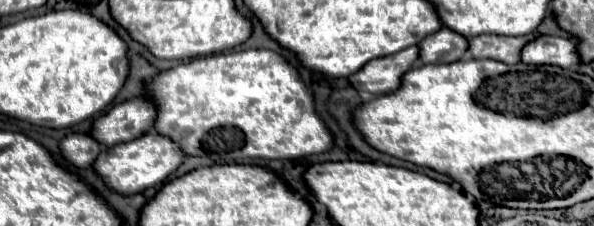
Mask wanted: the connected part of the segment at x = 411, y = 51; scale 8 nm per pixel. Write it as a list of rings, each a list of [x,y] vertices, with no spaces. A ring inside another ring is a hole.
[[[409,47],[401,53],[379,57],[369,61],[361,71],[349,77],[351,85],[357,91],[365,91],[371,95],[387,95],[401,87],[403,75],[415,67],[419,61],[419,47]]]

